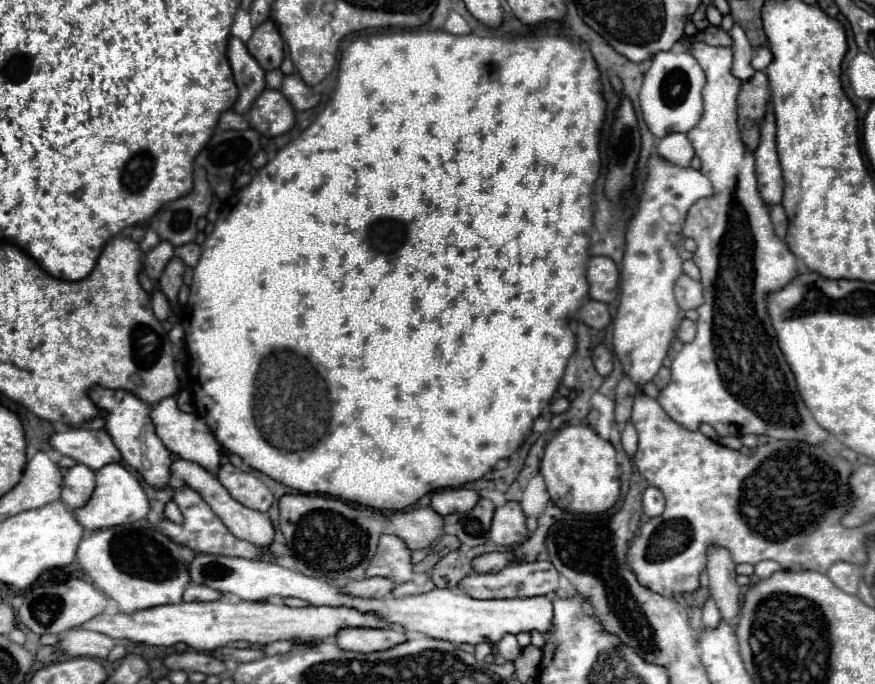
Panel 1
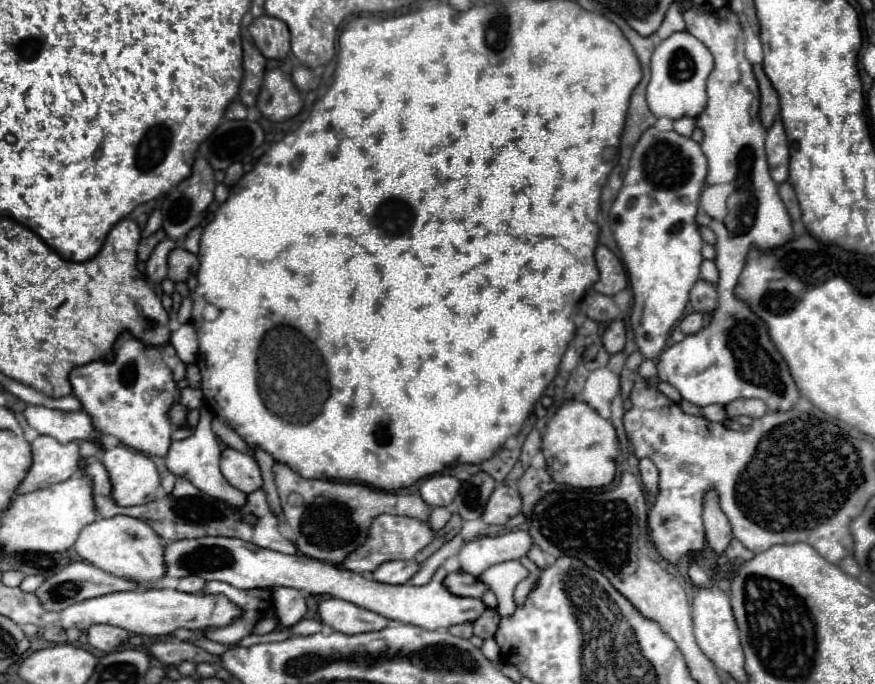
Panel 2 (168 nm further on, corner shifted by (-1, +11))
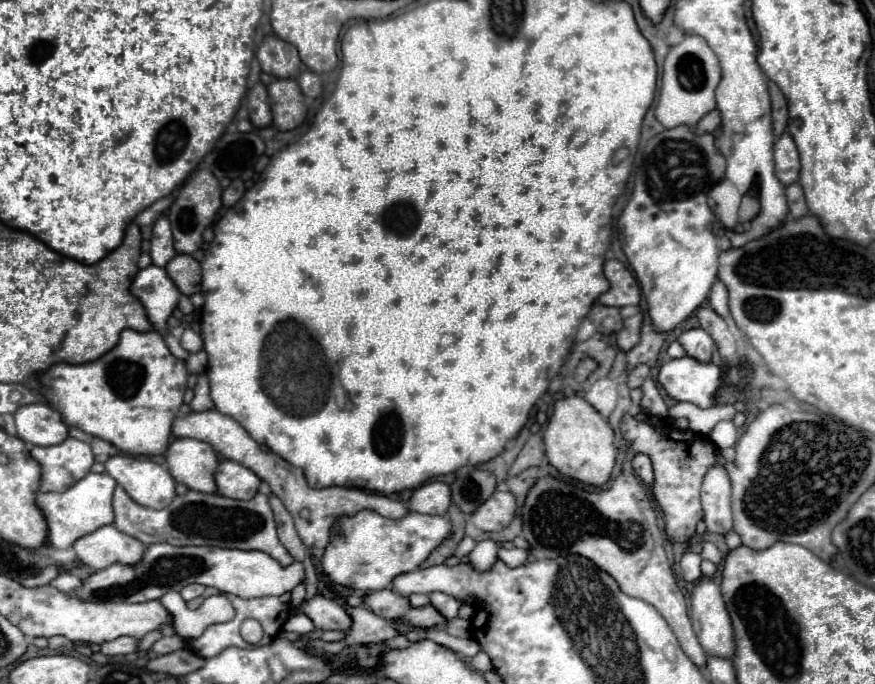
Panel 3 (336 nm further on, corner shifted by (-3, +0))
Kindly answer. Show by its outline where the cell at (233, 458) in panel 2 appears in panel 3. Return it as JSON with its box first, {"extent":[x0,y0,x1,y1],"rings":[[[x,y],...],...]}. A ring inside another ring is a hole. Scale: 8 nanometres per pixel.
{"extent":[216,461,260,499],"rings":[[[222,461],[216,471],[216,485],[218,493],[230,499],[244,499],[254,497],[258,493],[260,477],[252,473],[252,469],[236,463],[236,461]]]}

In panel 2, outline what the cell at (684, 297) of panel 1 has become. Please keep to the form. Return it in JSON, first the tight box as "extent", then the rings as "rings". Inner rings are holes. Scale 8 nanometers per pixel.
{"extent":[690,280,718,314],"rings":[[[698,280],[690,292],[690,304],[700,314],[712,314],[718,308],[716,286],[704,280]]]}

